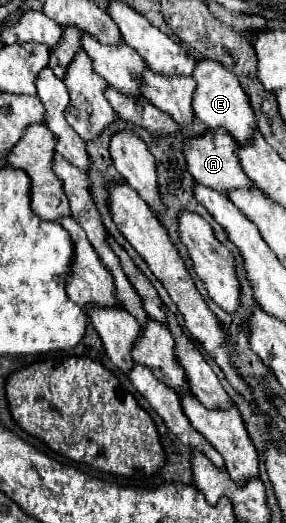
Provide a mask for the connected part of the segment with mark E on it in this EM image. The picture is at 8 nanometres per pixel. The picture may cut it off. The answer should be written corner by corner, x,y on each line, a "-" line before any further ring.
200,59
196,63
196,71
192,73
196,79
196,99
194,99
194,113
200,121
204,121
210,129
224,127
236,141
250,139
250,135
256,131
256,117
252,113
250,101
240,87
240,81
236,75
222,67
222,63
212,59

